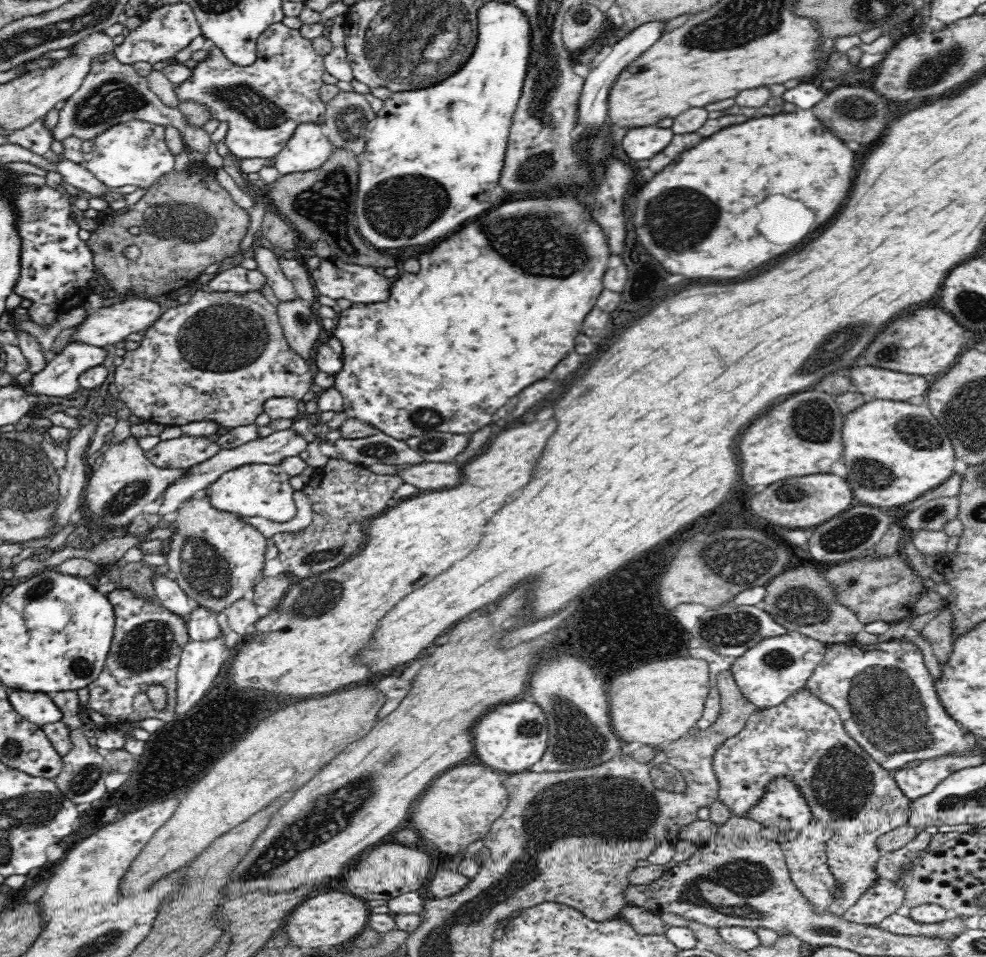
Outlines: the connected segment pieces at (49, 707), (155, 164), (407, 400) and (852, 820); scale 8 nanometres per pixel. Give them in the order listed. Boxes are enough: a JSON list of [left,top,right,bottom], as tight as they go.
[[8,690,62,725],[84,119,174,189],[334,191,611,440],[712,687,911,916]]

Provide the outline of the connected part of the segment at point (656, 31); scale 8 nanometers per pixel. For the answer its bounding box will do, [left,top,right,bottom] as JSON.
[578,22,664,139]

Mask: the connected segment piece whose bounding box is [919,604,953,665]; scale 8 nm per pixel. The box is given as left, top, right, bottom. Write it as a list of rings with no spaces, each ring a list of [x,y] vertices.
[[[946,604],[941,607],[944,608],[932,620],[929,620],[919,633],[929,640],[932,652],[940,665],[946,665],[952,650],[953,614]]]

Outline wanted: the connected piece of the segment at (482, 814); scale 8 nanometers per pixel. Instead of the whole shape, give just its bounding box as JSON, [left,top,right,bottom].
[412,764,508,853]

